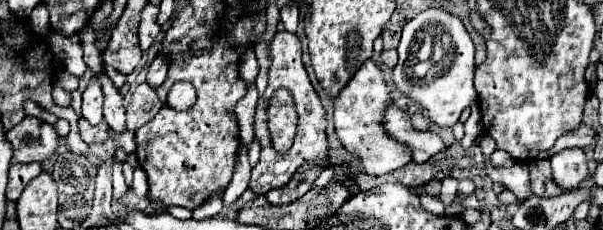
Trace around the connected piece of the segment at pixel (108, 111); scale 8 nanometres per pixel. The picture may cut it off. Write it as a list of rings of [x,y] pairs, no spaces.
[[[101,73],[99,83],[103,87],[103,95],[105,95],[105,105],[103,105],[103,115],[105,121],[109,123],[113,133],[121,133],[125,131],[125,107],[123,107],[123,95],[119,93],[119,89],[113,85],[113,81]]]

